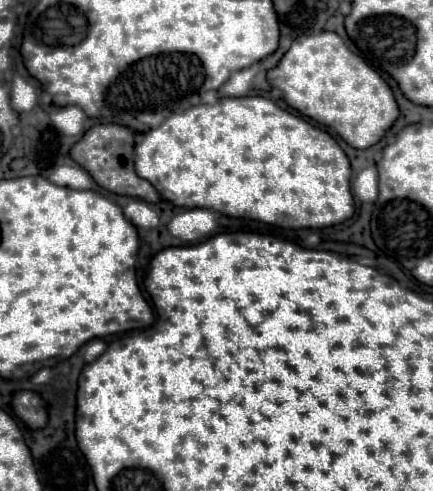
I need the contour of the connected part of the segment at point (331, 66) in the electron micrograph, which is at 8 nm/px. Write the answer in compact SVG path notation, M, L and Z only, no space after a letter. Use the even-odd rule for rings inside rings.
M333 31L299 35L277 67L267 71L271 87L283 91L287 105L301 115L335 129L335 133L355 149L375 145L399 115L389 85L363 59L347 49Z

